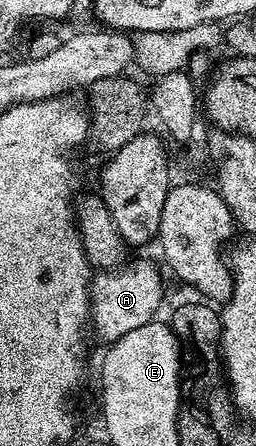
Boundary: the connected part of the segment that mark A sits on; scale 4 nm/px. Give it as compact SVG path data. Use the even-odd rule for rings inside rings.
M135 262L124 265L122 268L107 268L96 273L91 280L91 326L93 334L103 341L103 344L116 342L121 336L125 336L145 324L156 321L159 305L163 302L163 278L159 270L151 262Z

